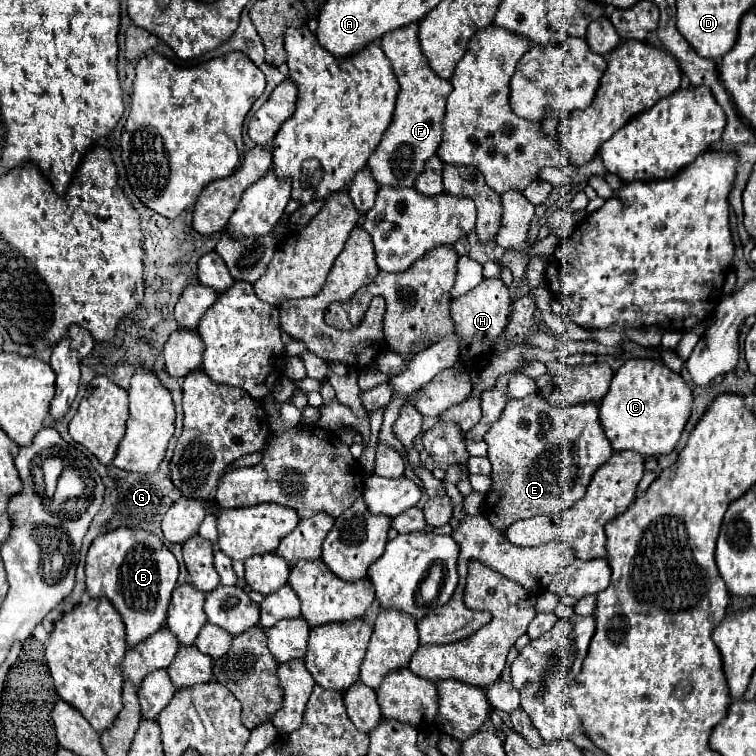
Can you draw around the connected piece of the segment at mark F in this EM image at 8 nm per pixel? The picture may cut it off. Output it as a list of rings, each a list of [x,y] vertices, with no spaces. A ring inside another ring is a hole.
[[[405,25],[387,33],[381,39],[381,49],[389,57],[395,77],[399,81],[399,95],[395,115],[385,131],[379,147],[369,157],[367,167],[379,187],[413,187],[415,179],[423,173],[425,161],[437,153],[443,137],[445,101],[451,93],[451,83],[437,77],[429,67],[417,39],[417,25]]]

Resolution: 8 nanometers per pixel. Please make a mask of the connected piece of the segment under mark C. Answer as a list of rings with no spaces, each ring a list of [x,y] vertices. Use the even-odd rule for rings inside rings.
[[[631,359],[613,375],[611,389],[599,403],[599,421],[615,451],[635,451],[643,457],[659,457],[675,451],[691,415],[693,395],[681,375],[659,361]]]

